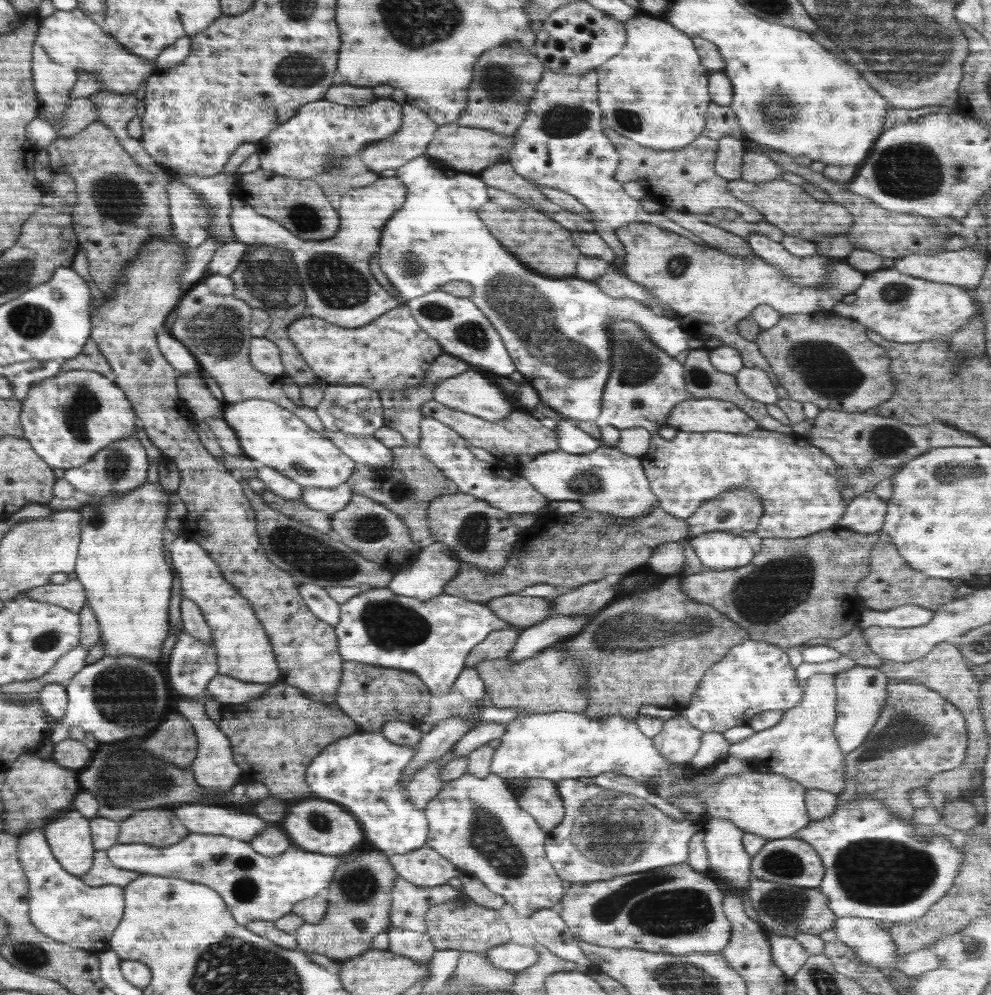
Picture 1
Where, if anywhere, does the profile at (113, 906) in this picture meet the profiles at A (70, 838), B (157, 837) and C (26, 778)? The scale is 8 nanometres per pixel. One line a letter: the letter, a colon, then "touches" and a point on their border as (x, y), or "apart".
A: touches (55, 858)
B: apart
C: touches (29, 825)

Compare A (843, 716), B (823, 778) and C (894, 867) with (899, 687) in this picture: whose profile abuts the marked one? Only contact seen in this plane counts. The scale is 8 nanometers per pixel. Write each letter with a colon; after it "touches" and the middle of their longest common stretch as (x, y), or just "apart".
A: touches (875, 722)
B: touches (843, 775)
C: touches (878, 800)

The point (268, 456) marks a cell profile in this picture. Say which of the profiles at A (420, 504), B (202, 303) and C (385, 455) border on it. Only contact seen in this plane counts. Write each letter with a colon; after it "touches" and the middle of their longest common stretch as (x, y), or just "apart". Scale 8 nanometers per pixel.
A: touches (351, 472)
B: touches (283, 407)
C: touches (339, 448)

